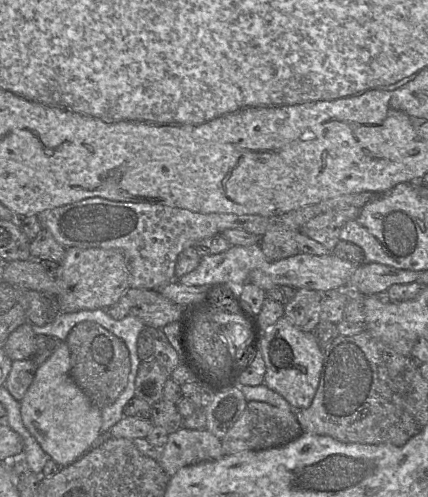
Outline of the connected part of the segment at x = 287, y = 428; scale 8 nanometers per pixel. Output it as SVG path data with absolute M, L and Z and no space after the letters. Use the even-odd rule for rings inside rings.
M248 402L241 417L231 426L222 438L224 455L233 455L243 451L265 450L284 446L303 433L297 420L296 411L285 411L266 402Z

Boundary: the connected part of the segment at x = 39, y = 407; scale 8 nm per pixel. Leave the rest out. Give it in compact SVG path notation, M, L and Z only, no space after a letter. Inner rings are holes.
M61 342L55 352L38 366L34 380L20 401L22 421L42 450L61 467L87 453L101 434L101 409L94 406L70 376L70 350Z

